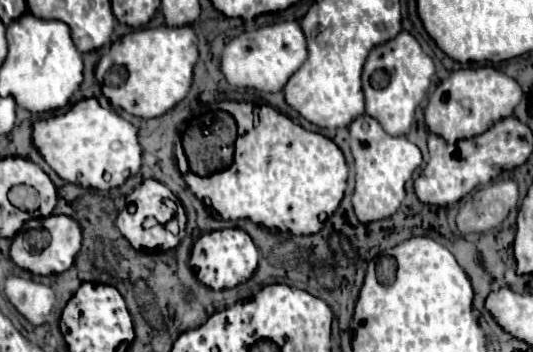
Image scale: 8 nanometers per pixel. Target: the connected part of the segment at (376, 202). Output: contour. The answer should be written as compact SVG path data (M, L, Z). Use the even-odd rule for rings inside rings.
M369 115L357 117L349 125L351 151L355 159L357 185L353 193L353 209L361 223L379 221L391 217L405 199L405 183L413 171L421 165L421 151L407 137L391 137L383 127Z

